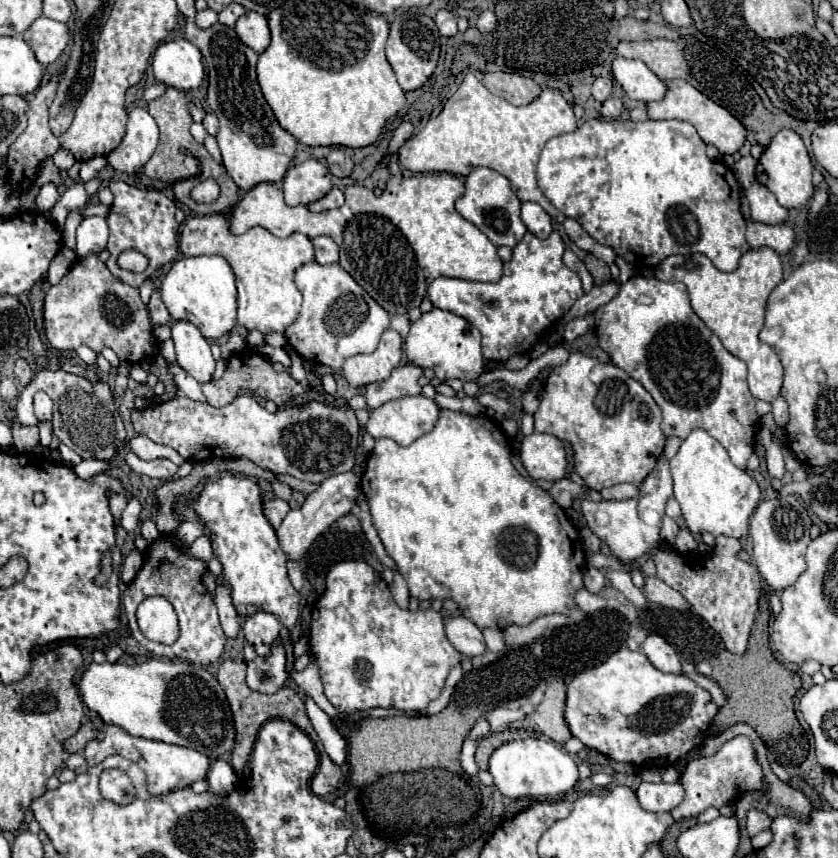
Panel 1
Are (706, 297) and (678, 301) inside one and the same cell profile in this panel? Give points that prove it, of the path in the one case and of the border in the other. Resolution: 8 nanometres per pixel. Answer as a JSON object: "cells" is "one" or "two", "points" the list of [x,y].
{"cells":"two","points":[[655,277],[664,282],[681,282],[684,284],[688,289],[692,310],[720,338],[724,348],[726,348]]}

